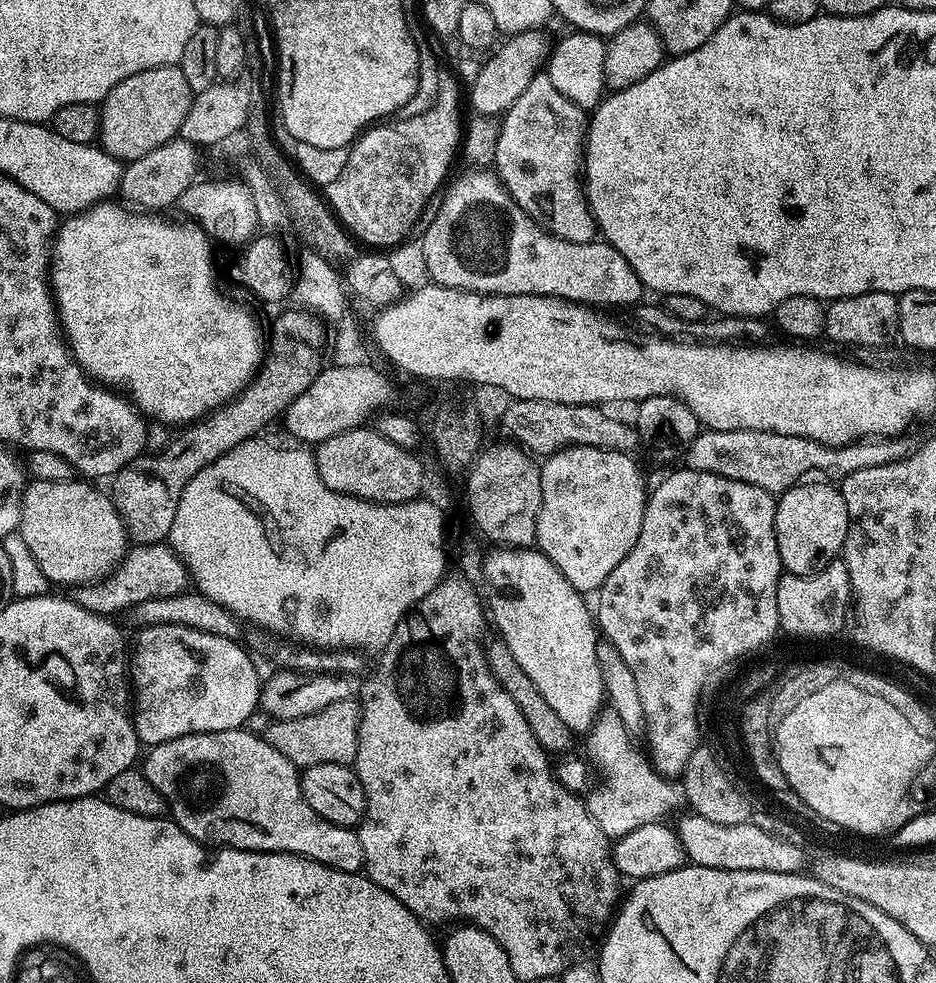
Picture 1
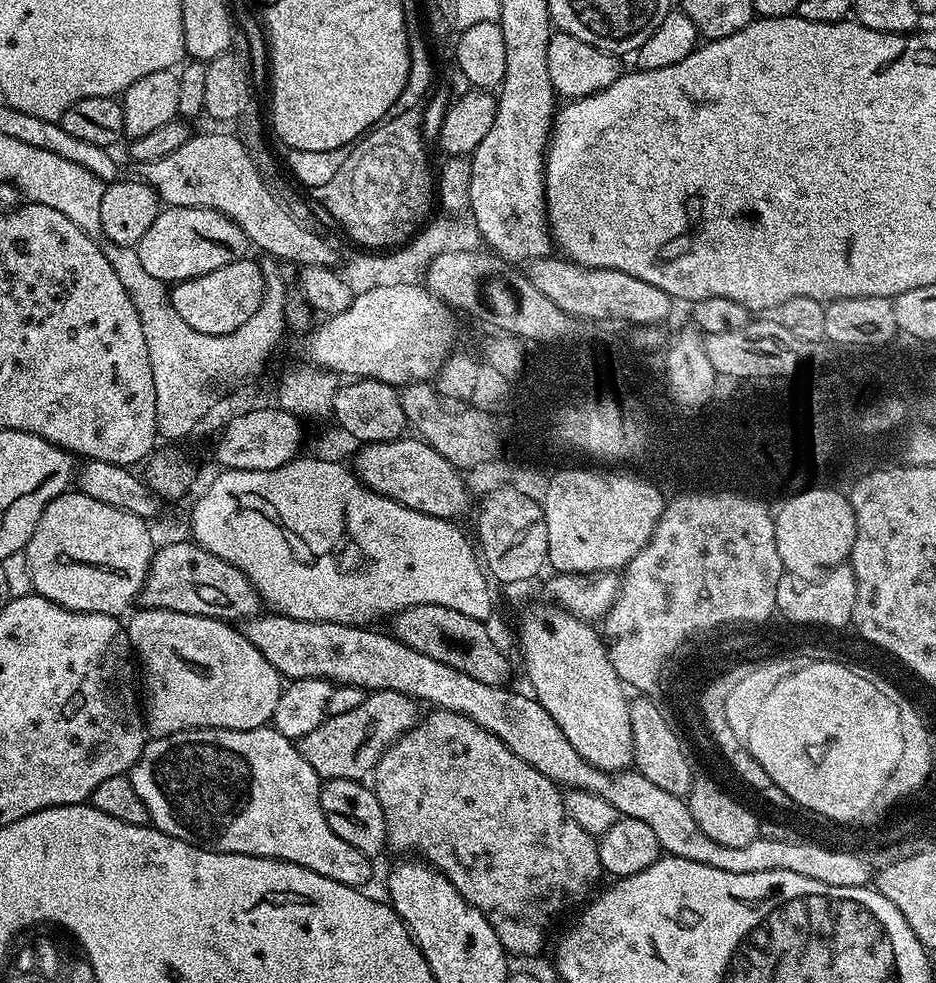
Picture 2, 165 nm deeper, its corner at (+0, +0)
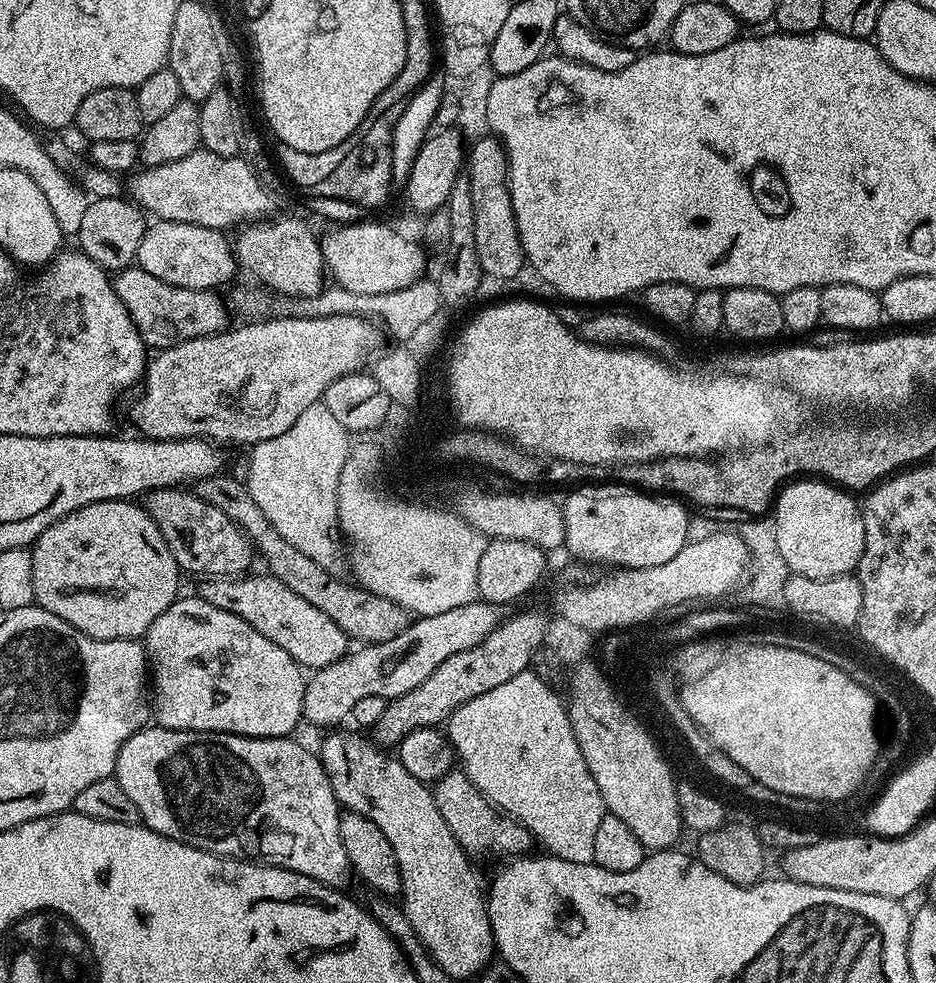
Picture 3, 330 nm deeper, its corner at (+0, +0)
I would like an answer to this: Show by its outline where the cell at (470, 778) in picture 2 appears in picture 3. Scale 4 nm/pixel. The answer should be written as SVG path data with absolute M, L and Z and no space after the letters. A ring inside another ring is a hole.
M462 770L448 772L441 780L435 781L434 795L438 810L442 810L442 818L446 818L454 838L473 857L484 856L487 852L524 854L531 849L528 847L533 847L534 840L528 831L511 819L502 818L501 813L489 804Z

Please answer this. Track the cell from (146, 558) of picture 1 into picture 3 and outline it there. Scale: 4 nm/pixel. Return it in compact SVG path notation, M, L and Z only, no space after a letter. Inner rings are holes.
M271 574L252 575L205 579L201 583L204 585L198 588L198 594L210 602L210 606L218 606L218 610L230 610L230 614L238 614L238 618L250 622L258 634L270 638L274 646L282 646L282 650L286 650L286 654L290 654L290 658L294 658L294 662L298 662L305 670L325 668L348 655L348 636L331 618L322 614L322 610L310 606L306 598L294 594L294 590L289 590Z

